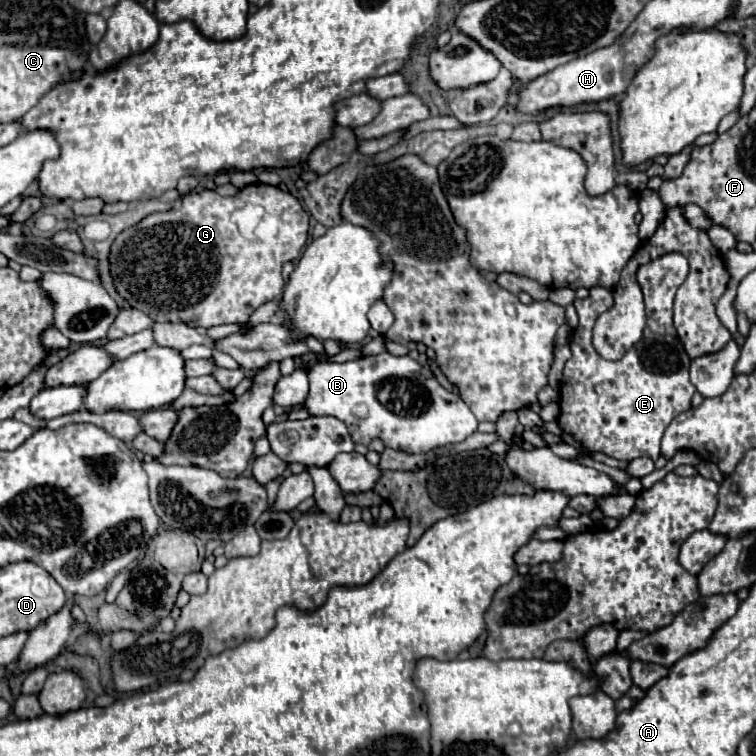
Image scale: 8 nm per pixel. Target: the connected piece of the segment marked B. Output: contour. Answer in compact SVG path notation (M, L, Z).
M383 352L377 356L363 356L345 364L317 362L307 370L307 374L311 390L305 400L305 410L311 416L335 416L345 422L355 444L367 446L373 438L379 438L385 446L393 450L423 454L439 446L463 442L477 428L477 418L465 406L465 402L457 394L447 392L429 372L429 368L423 368L417 360L409 356L393 356L389 352Z

